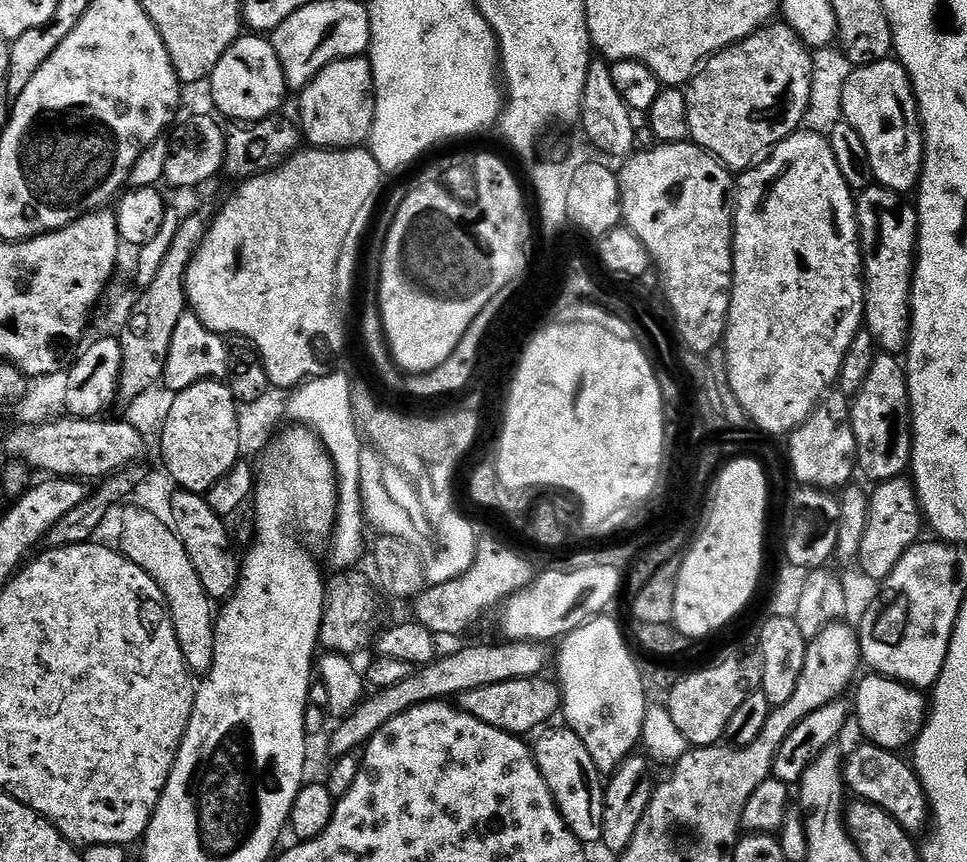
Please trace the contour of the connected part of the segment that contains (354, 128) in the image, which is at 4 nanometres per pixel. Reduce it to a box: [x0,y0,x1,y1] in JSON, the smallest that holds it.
[298,56,376,150]

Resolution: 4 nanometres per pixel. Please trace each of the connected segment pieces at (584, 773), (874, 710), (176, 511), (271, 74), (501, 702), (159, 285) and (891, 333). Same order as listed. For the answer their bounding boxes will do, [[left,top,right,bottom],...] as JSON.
[[534,730,606,845],[854,674,929,753],[170,490,242,602],[210,34,290,122],[458,678,562,734],[118,215,210,398],[856,186,920,354]]

